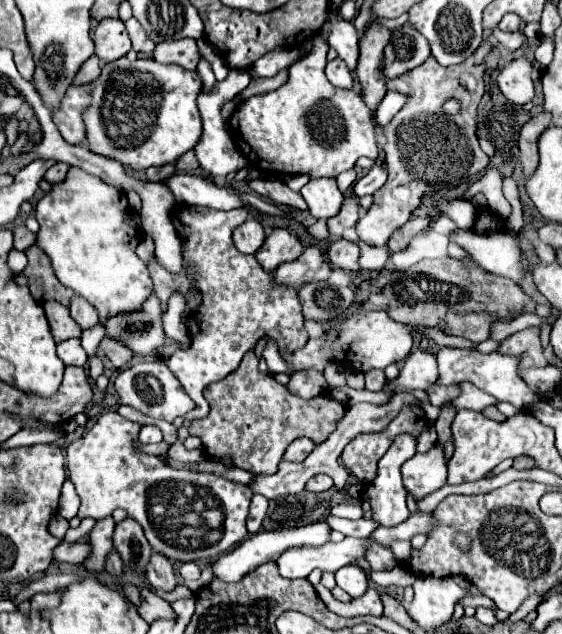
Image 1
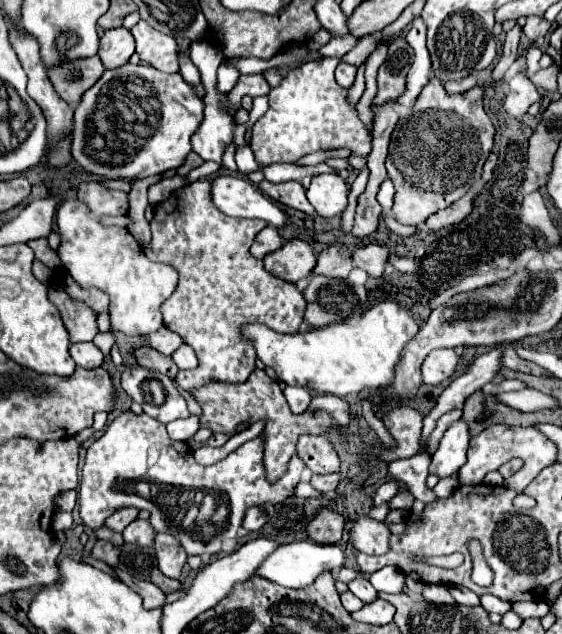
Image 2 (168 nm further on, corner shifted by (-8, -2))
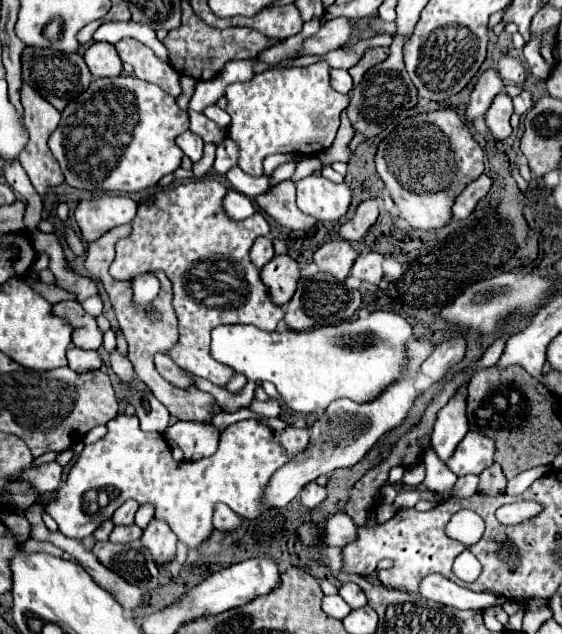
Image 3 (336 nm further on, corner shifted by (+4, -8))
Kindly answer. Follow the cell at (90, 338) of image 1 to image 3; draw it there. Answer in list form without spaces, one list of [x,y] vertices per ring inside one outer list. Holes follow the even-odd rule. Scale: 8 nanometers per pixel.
[[[96,294],[96,296],[90,296],[90,298],[86,298],[84,302],[82,302],[82,306],[86,308],[86,312],[88,314],[92,314],[92,316],[100,316],[102,314],[102,298]]]

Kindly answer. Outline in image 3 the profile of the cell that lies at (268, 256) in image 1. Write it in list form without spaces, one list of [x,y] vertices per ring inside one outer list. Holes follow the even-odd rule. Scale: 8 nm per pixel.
[[[276,256],[272,262],[268,262],[262,272],[262,282],[266,284],[270,298],[276,306],[284,306],[292,300],[298,280],[300,280],[300,268],[298,262],[290,256]]]

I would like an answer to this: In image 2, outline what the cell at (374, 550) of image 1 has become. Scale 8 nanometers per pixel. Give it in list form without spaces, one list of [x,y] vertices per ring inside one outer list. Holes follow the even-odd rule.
[[[360,516],[352,528],[354,546],[370,556],[380,556],[390,550],[390,530],[368,516]]]

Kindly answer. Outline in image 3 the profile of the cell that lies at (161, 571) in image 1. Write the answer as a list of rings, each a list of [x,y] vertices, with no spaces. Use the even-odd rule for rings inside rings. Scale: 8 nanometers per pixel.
[[[152,518],[150,524],[144,528],[142,544],[152,552],[158,564],[172,560],[172,556],[176,554],[176,542],[178,542],[176,534],[170,530],[170,526],[164,520]]]

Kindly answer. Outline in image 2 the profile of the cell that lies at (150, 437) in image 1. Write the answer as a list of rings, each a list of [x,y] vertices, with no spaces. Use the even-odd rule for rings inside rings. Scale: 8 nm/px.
[[[190,416],[190,418],[186,418],[186,420],[174,420],[174,422],[166,424],[168,436],[170,436],[172,440],[186,440],[186,438],[190,438],[198,428],[200,428],[200,424],[198,424],[198,418],[196,418],[196,416]]]

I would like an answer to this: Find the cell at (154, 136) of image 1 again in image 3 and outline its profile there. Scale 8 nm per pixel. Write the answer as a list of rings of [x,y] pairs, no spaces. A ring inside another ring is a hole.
[[[134,76],[98,78],[62,112],[58,128],[50,136],[50,150],[58,160],[66,182],[86,192],[140,192],[154,188],[160,178],[180,168],[184,152],[174,138],[188,130],[188,114],[178,108],[176,98],[168,96],[156,84]]]

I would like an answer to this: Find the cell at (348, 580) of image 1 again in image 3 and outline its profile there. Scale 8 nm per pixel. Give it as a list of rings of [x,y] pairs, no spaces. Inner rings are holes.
[[[352,582],[342,584],[338,594],[346,600],[346,604],[348,604],[350,608],[362,608],[362,606],[366,606],[366,596],[364,596],[364,592],[360,590],[358,584],[352,584]]]

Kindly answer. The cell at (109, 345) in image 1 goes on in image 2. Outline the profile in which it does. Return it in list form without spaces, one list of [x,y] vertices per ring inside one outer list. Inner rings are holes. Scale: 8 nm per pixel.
[[[150,346],[134,348],[134,356],[136,356],[138,366],[142,366],[142,368],[160,370],[160,372],[168,374],[170,378],[174,378],[174,376],[176,376],[176,372],[178,372],[178,366],[174,364],[174,360],[172,360],[172,358],[162,356],[160,352],[156,352],[156,350],[154,350],[154,348],[150,348]]]

